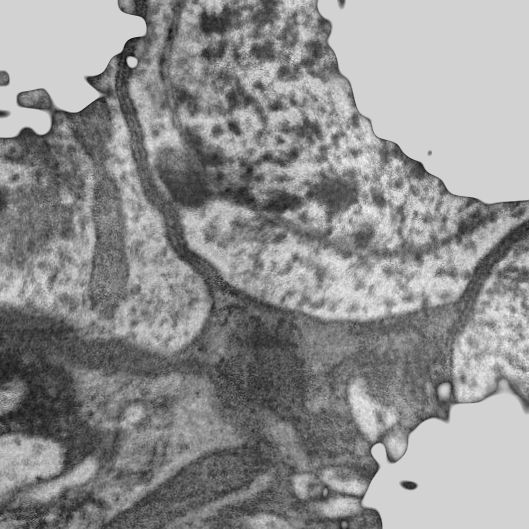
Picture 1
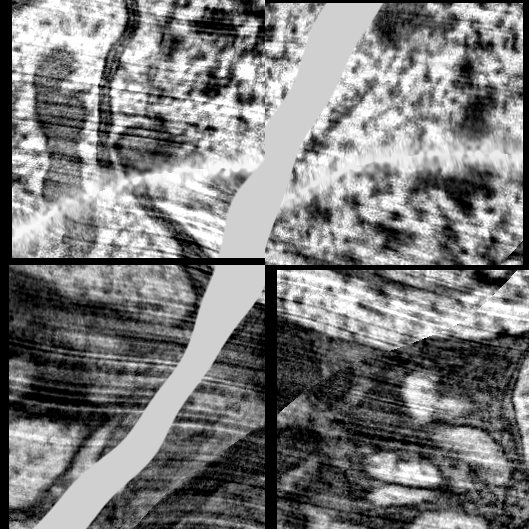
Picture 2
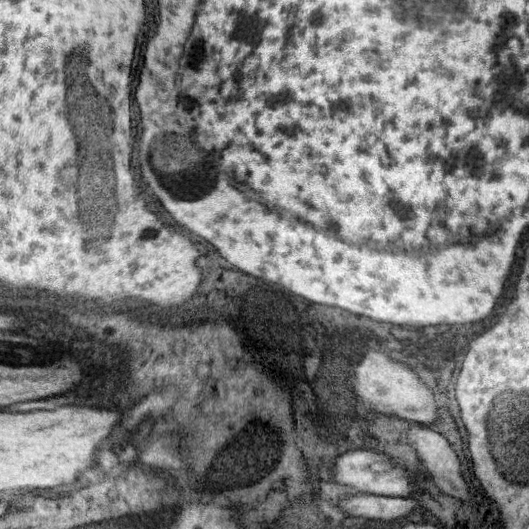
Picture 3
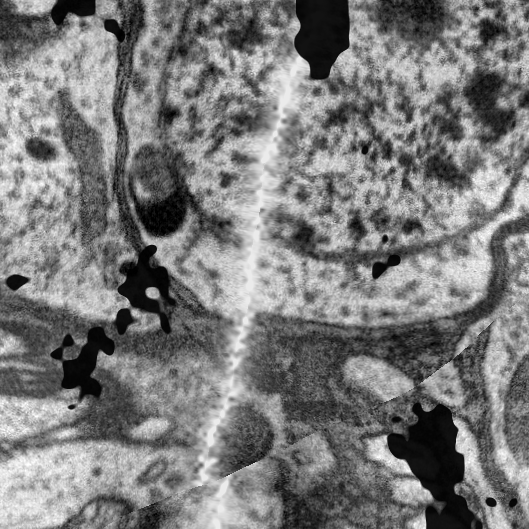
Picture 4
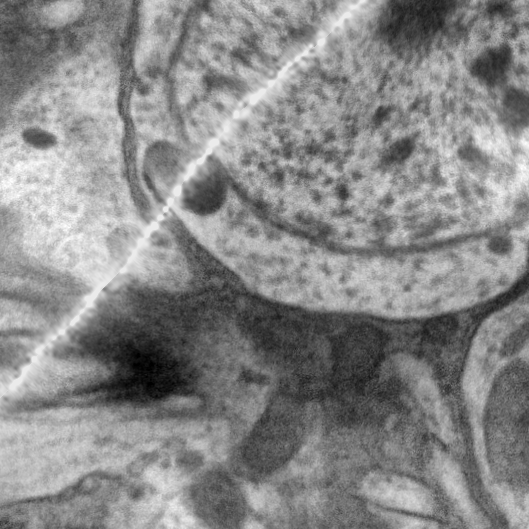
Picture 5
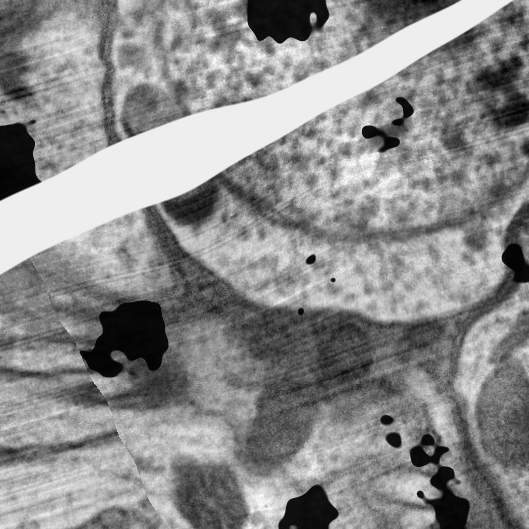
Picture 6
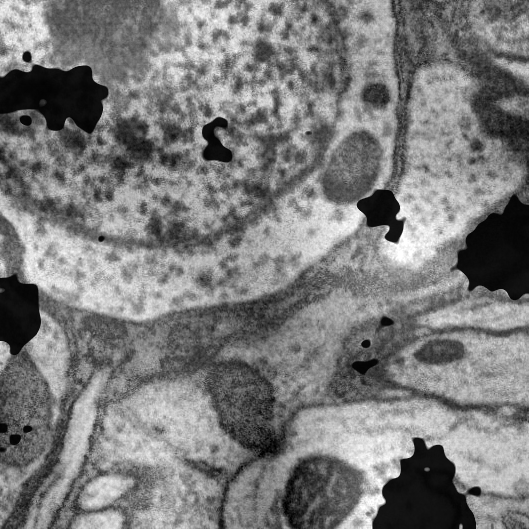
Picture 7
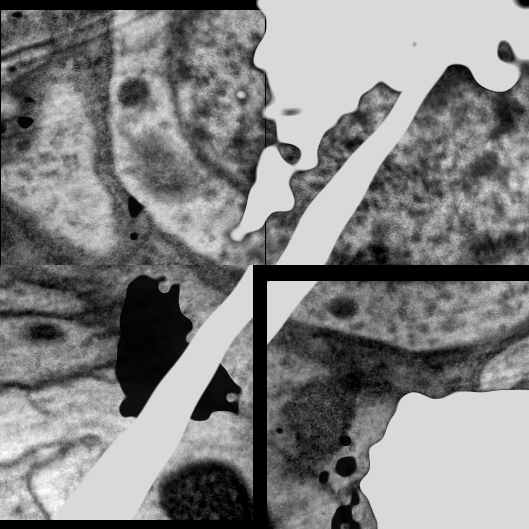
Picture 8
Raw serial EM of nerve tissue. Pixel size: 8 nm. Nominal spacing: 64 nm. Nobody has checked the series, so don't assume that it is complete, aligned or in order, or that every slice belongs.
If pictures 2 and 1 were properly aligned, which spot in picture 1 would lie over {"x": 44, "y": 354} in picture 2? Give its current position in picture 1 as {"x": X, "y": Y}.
{"x": 59, "y": 378}

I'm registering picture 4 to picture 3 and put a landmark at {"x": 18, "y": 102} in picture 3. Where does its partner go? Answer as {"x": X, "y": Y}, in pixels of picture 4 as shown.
{"x": 15, "y": 135}

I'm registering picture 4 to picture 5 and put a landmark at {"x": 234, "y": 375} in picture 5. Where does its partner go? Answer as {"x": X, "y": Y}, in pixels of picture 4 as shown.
{"x": 202, "y": 393}

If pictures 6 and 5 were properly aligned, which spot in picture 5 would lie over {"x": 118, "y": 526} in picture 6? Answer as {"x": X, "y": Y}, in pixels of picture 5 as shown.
{"x": 100, "y": 492}

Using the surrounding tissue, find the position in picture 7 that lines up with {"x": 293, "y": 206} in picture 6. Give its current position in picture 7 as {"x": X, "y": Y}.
{"x": 232, "y": 212}

